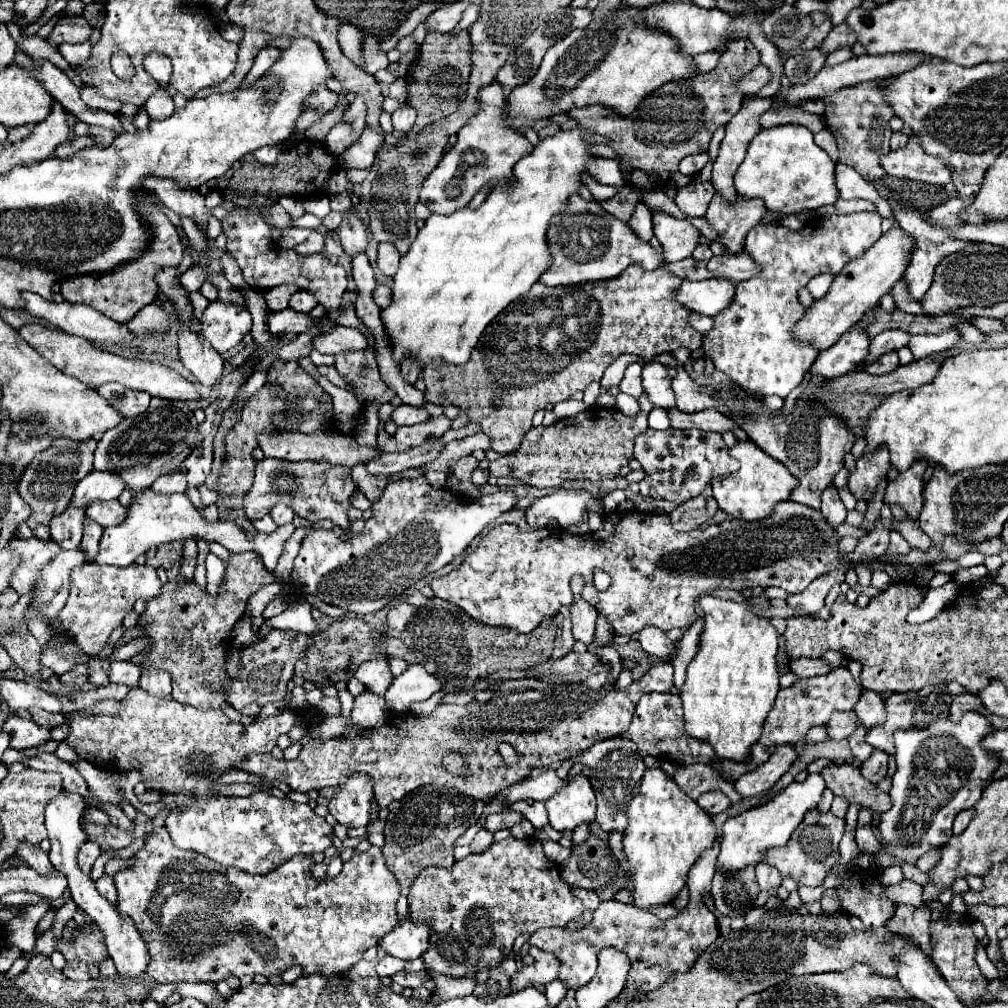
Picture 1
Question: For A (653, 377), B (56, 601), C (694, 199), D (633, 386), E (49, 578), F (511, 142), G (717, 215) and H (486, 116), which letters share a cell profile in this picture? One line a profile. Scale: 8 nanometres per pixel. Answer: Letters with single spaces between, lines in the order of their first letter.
A
B E
C
D
F H
G

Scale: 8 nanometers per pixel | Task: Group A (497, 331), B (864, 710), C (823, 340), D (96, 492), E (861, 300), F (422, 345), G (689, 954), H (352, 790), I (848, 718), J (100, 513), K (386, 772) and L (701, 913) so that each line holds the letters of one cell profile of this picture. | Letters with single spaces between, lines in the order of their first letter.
A
B
C E
D
F
G L
H
I
J
K

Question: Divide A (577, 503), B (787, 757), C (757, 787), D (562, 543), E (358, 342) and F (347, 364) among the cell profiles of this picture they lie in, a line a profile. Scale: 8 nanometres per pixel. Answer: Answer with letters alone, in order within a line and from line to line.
A
B C
D
E
F

